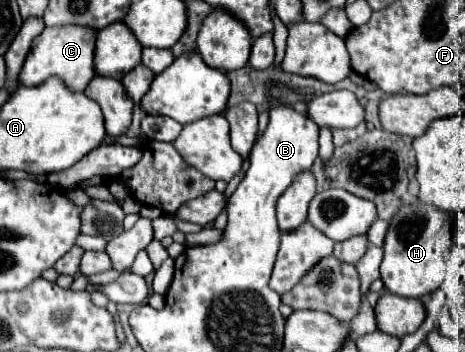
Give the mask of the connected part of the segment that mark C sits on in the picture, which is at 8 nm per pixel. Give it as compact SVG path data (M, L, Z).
M88 26L44 28L44 32L32 42L32 50L20 72L20 84L22 86L40 86L50 76L60 76L72 90L82 92L88 86L88 82L96 76L94 46L96 46L96 30L94 28L88 28Z

